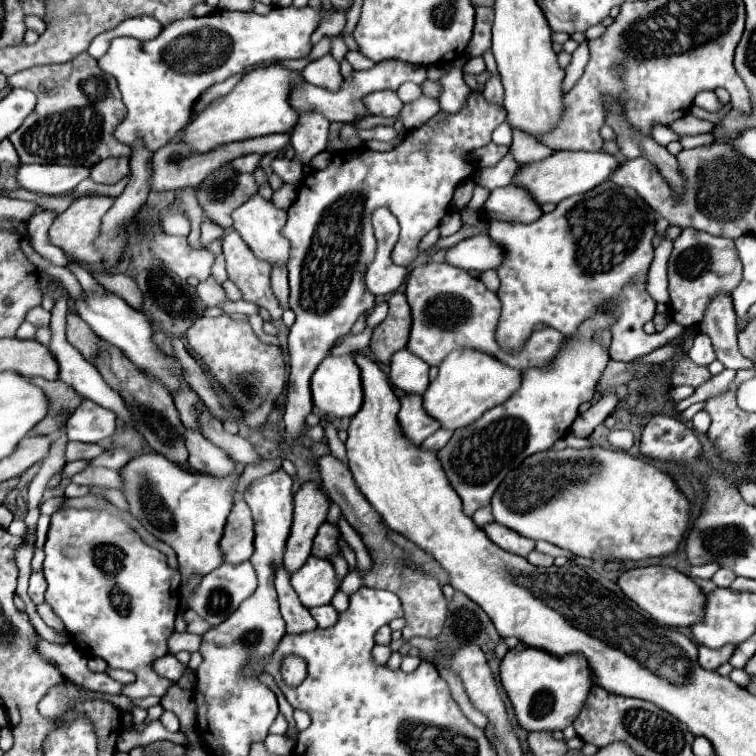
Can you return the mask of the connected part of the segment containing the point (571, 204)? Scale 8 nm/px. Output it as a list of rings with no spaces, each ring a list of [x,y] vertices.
[[[607,180],[585,194],[561,200],[553,212],[543,214],[533,224],[491,222],[489,226],[491,240],[495,240],[503,248],[503,264],[499,264],[497,268],[497,276],[501,280],[501,286],[497,290],[497,296],[501,300],[497,340],[501,348],[507,348],[507,352],[519,352],[537,324],[551,326],[561,334],[571,336],[585,318],[593,316],[595,310],[601,310],[607,302],[617,302],[613,310],[613,314],[617,316],[617,324],[613,324],[611,328],[611,360],[631,362],[659,346],[665,346],[671,338],[683,333],[685,328],[674,321],[662,332],[643,332],[643,324],[653,320],[655,316],[655,302],[645,290],[647,270],[653,260],[651,240],[655,236],[655,212],[635,190],[621,188]]]

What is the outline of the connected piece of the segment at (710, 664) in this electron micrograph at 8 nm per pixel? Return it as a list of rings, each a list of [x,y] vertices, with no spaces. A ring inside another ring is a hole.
[[[725,644],[723,648],[717,648],[717,650],[699,646],[699,664],[705,670],[717,670],[721,664],[729,662],[729,658],[733,656],[733,650],[735,650],[733,644]]]

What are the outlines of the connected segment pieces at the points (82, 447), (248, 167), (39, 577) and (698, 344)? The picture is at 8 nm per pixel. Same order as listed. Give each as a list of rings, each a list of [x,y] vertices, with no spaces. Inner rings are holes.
[[[67,442],[67,446],[65,446],[65,458],[67,458],[67,462],[83,460],[83,458],[95,458],[95,456],[99,456],[101,452],[105,452],[105,448],[99,446],[99,444]]]
[[[249,154],[249,156],[237,158],[235,162],[231,162],[231,168],[237,170],[237,172],[247,172],[247,174],[251,174],[251,172],[255,172],[259,160],[261,160],[259,154]]]
[[[33,572],[33,574],[31,574],[31,580],[29,580],[29,598],[31,598],[35,604],[41,604],[41,602],[43,602],[45,588],[47,588],[47,582],[45,582],[43,572]]]
[[[699,332],[695,336],[695,344],[693,344],[693,348],[691,348],[689,354],[691,354],[691,360],[695,360],[697,364],[703,364],[703,366],[711,364],[715,360],[715,350],[711,348],[709,336],[703,334],[703,332]]]

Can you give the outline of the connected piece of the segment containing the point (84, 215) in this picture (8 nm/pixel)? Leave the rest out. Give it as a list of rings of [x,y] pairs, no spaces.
[[[87,196],[87,198],[79,198],[75,200],[65,212],[61,212],[55,222],[51,224],[49,230],[49,242],[57,248],[61,248],[65,252],[65,256],[69,256],[73,262],[77,264],[87,264],[87,266],[97,266],[101,262],[101,254],[93,248],[93,240],[99,234],[99,226],[101,226],[101,218],[103,214],[113,206],[113,198],[111,196]]]

